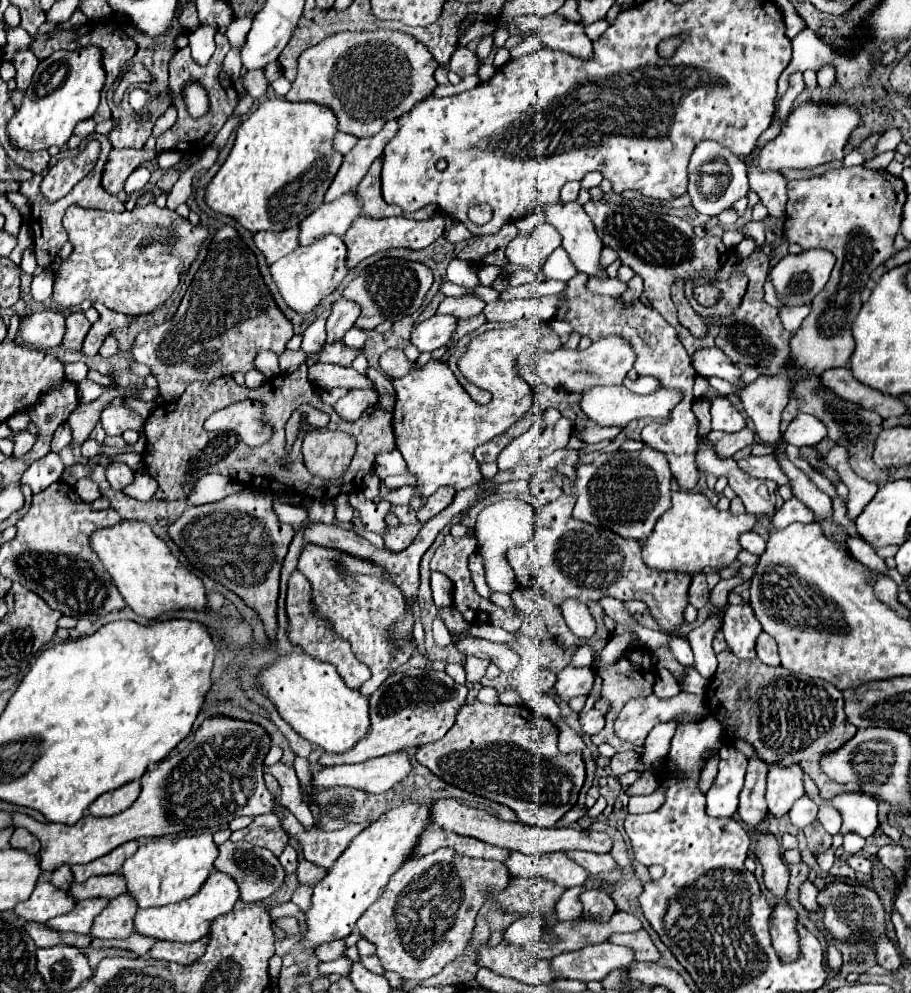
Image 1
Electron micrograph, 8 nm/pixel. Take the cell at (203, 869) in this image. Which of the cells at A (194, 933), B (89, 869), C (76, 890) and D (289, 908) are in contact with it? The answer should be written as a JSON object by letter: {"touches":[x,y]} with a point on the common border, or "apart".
{"A":{"touches":[180,899]},"B":{"touches":[127,858]},"C":{"touches":[125,880]},"D":"apart"}

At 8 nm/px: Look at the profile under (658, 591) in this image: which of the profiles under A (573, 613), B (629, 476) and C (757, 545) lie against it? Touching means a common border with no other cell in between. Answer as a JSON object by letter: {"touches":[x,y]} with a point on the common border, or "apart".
{"A":{"touches":[574,600]},"B":{"touches":[598,525]},"C":"apart"}

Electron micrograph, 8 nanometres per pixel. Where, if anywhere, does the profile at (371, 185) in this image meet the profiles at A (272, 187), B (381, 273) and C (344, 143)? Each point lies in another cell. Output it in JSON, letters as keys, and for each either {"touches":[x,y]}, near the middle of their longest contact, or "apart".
{"A":"apart","B":"apart","C":"apart"}

